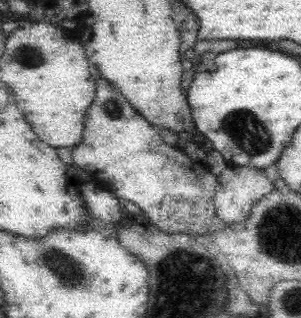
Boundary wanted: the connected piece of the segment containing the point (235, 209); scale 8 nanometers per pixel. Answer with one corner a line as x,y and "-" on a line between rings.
228,165
218,177
215,188
217,221
222,222
225,228
245,224
251,220
253,208
273,188
262,169

